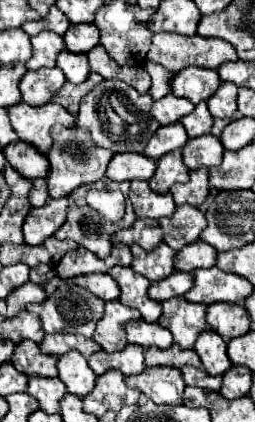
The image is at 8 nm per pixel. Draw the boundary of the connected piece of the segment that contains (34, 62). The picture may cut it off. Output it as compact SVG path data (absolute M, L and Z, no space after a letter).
M42 31L32 37L32 47L34 47L34 55L26 63L26 67L36 71L42 67L56 67L56 57L66 49L66 43L60 35Z

